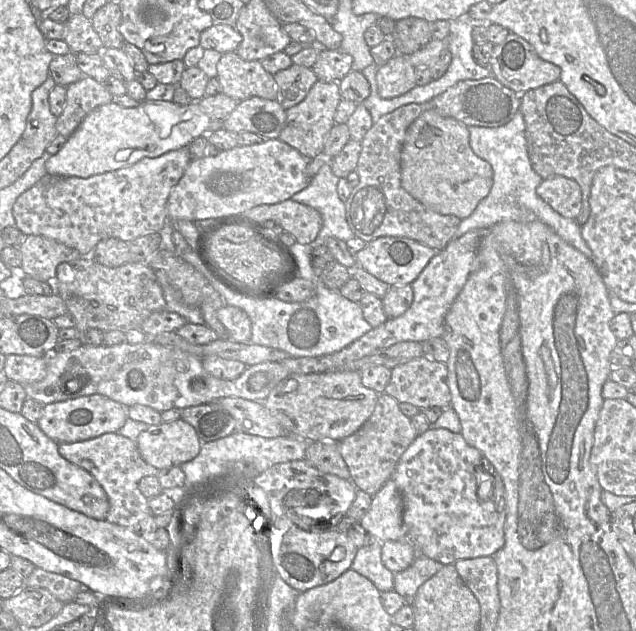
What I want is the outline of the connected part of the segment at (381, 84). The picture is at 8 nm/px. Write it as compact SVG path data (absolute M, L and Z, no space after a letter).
M397 53L387 63L377 68L376 81L380 97L384 99L398 97L417 86L415 68L407 56Z

